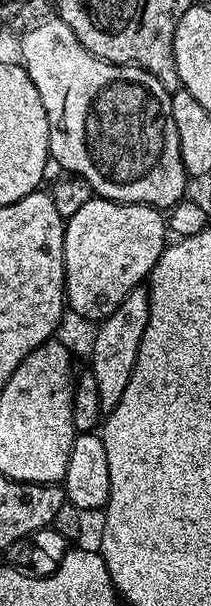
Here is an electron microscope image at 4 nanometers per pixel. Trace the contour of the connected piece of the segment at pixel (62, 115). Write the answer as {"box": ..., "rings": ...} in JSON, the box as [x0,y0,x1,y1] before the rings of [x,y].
{"box":[20,18,190,210],"rings":[[[49,18],[38,26],[34,26],[29,32],[23,33],[20,44],[20,56],[22,67],[28,72],[29,80],[34,82],[38,90],[38,98],[42,98],[42,106],[46,106],[46,118],[48,119],[48,154],[53,161],[61,164],[63,171],[68,174],[81,176],[92,188],[97,197],[106,200],[117,200],[119,204],[149,204],[152,208],[171,210],[177,203],[185,199],[190,183],[187,170],[182,166],[182,150],[178,150],[178,129],[174,127],[174,114],[172,113],[172,93],[165,90],[162,82],[154,78],[144,68],[136,68],[132,64],[112,64],[108,60],[97,60],[91,52],[85,50],[82,42],[66,26],[66,22],[59,18]]]}

